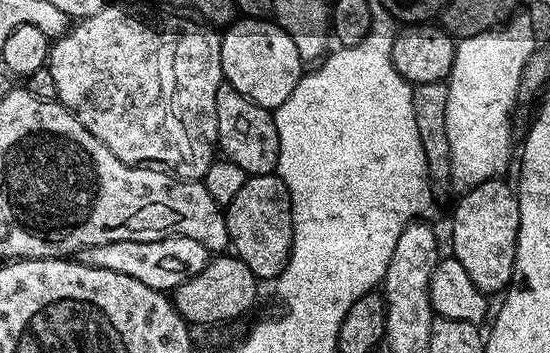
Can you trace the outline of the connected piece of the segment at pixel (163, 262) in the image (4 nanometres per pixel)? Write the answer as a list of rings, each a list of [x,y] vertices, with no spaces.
[[[166,235],[158,241],[110,241],[106,245],[83,247],[78,253],[79,262],[94,265],[98,269],[110,269],[113,273],[126,273],[126,277],[134,277],[138,281],[142,281],[142,285],[150,285],[150,289],[165,293],[175,291],[178,285],[190,281],[190,277],[202,273],[202,269],[208,264],[209,258],[210,252],[189,235]]]

